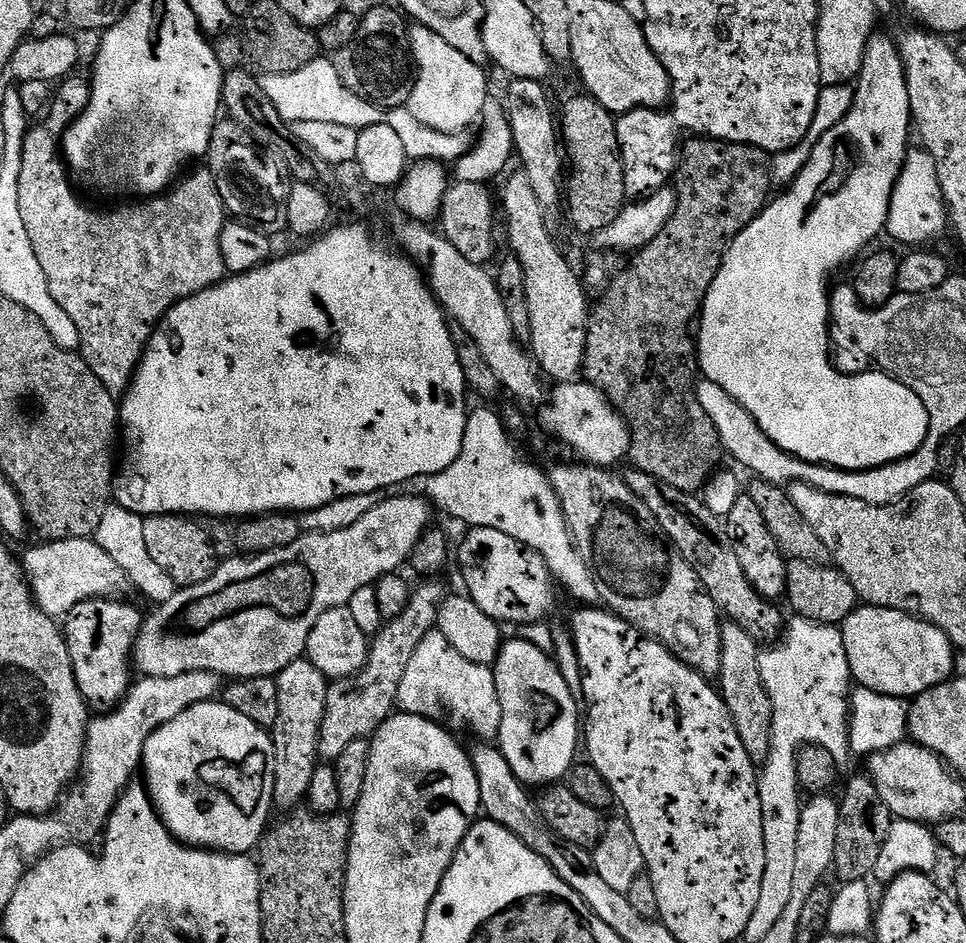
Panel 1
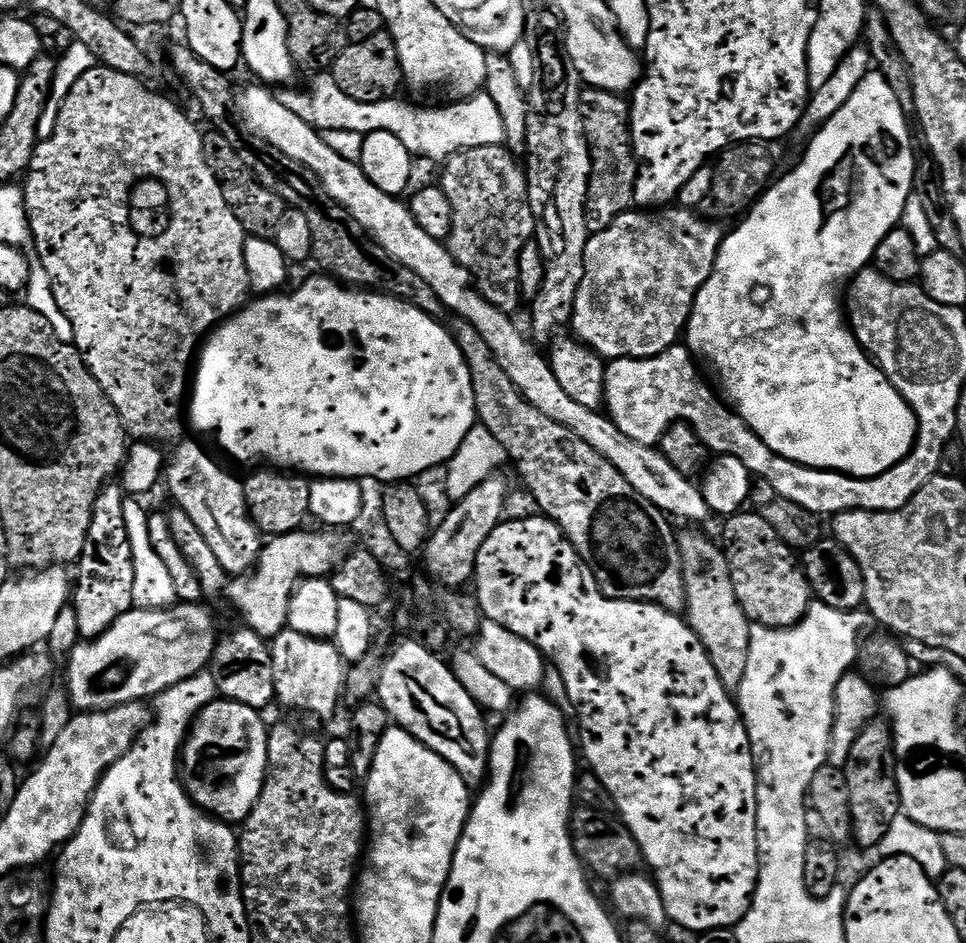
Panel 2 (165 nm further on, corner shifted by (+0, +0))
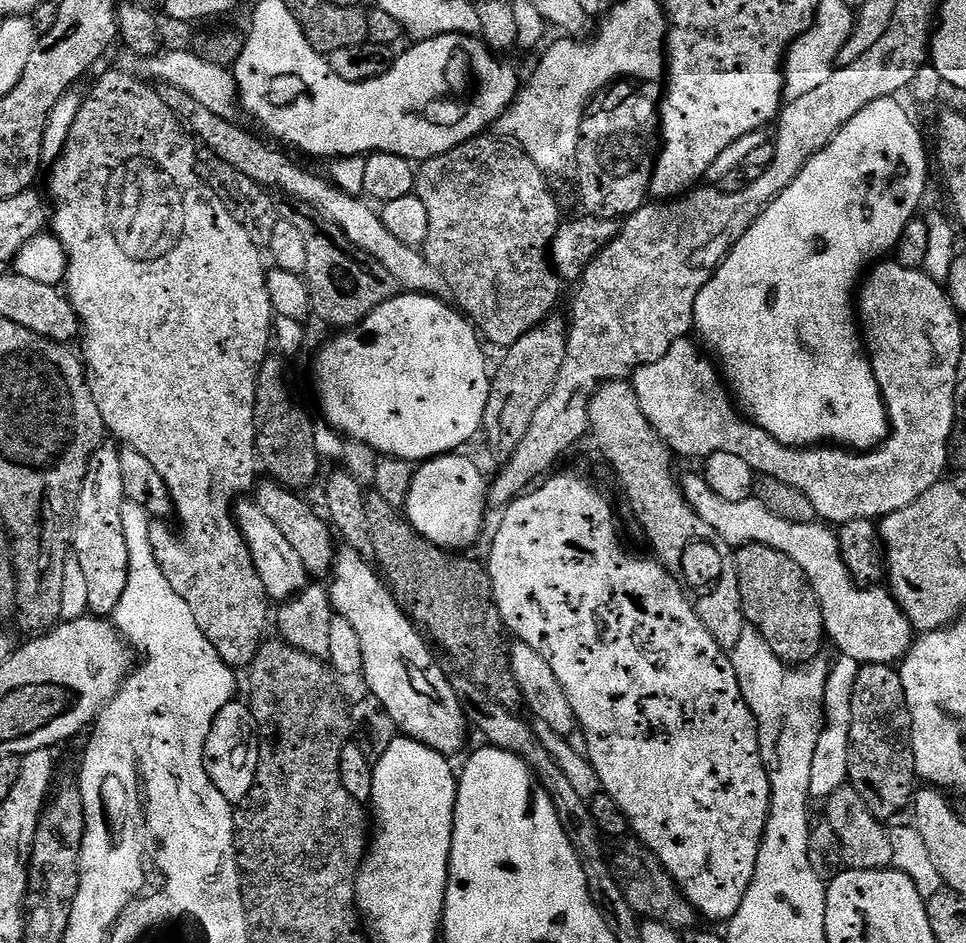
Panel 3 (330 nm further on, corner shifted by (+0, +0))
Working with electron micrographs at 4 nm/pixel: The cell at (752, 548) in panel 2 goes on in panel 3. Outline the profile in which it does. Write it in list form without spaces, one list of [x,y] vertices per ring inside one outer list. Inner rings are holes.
[[[747,544],[735,549],[736,569],[738,570],[738,586],[742,594],[742,606],[747,627],[753,628],[770,650],[783,664],[793,666],[807,666],[821,655],[820,647],[826,644],[824,631],[824,619],[822,618],[822,606],[816,601],[814,590],[802,574],[802,566],[786,558],[782,550],[774,550],[772,547],[764,547],[761,544]]]

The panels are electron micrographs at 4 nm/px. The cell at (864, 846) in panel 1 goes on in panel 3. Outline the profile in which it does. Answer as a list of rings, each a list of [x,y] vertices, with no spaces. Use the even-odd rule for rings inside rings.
[[[861,664],[852,683],[852,710],[846,721],[848,784],[862,797],[870,814],[889,822],[913,803],[918,791],[918,758],[912,749],[912,719],[908,713],[903,675],[890,664]]]

